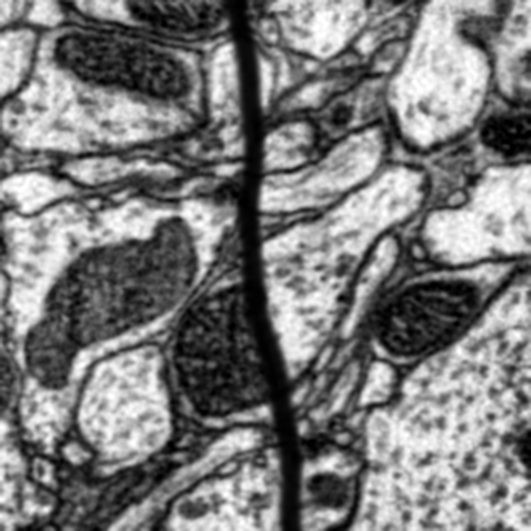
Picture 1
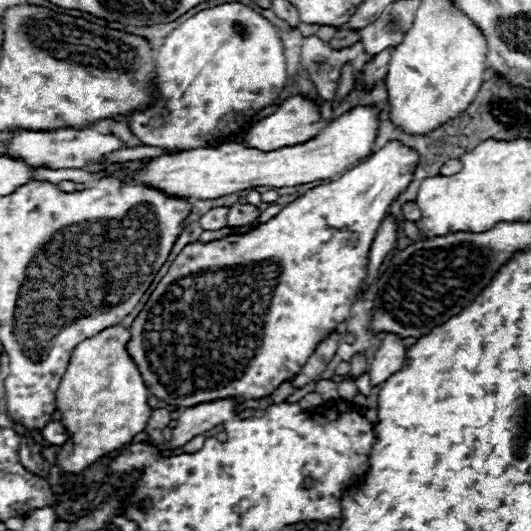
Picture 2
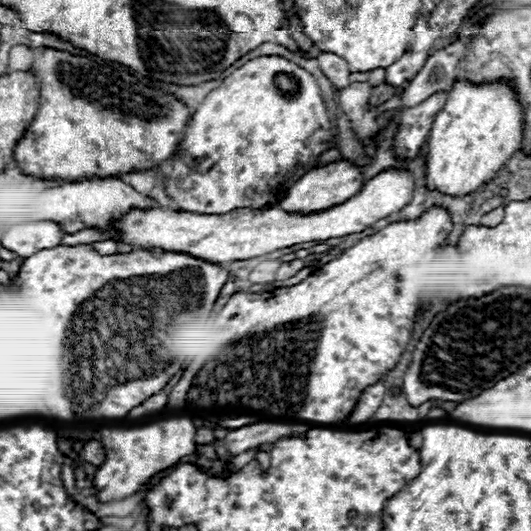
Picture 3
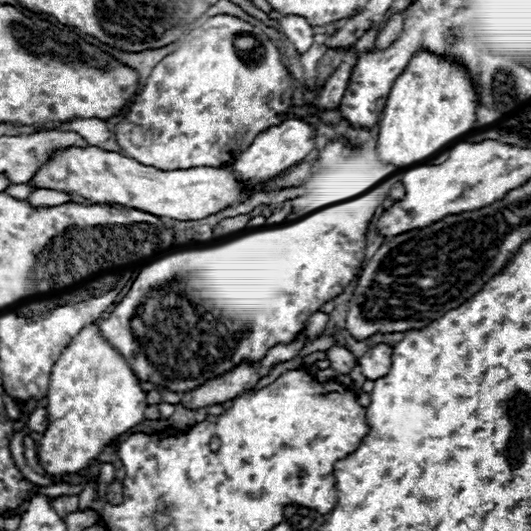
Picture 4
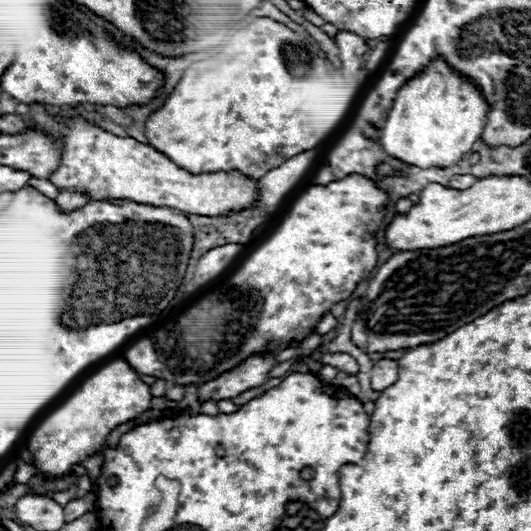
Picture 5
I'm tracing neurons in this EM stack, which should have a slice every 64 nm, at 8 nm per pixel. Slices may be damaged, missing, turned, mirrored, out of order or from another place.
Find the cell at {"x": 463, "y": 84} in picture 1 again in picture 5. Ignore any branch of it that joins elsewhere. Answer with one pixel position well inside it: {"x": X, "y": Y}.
{"x": 440, "y": 115}

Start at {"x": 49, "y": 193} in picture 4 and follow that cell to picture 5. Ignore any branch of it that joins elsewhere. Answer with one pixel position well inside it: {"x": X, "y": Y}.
{"x": 67, "y": 202}

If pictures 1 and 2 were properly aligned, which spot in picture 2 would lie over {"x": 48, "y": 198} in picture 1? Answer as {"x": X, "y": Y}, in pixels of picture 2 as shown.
{"x": 28, "y": 179}

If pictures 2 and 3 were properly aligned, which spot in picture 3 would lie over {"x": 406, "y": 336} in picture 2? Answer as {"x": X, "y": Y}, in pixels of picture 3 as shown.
{"x": 452, "y": 398}

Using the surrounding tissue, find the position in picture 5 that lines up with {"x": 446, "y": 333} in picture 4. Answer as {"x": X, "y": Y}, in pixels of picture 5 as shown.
{"x": 456, "y": 346}

